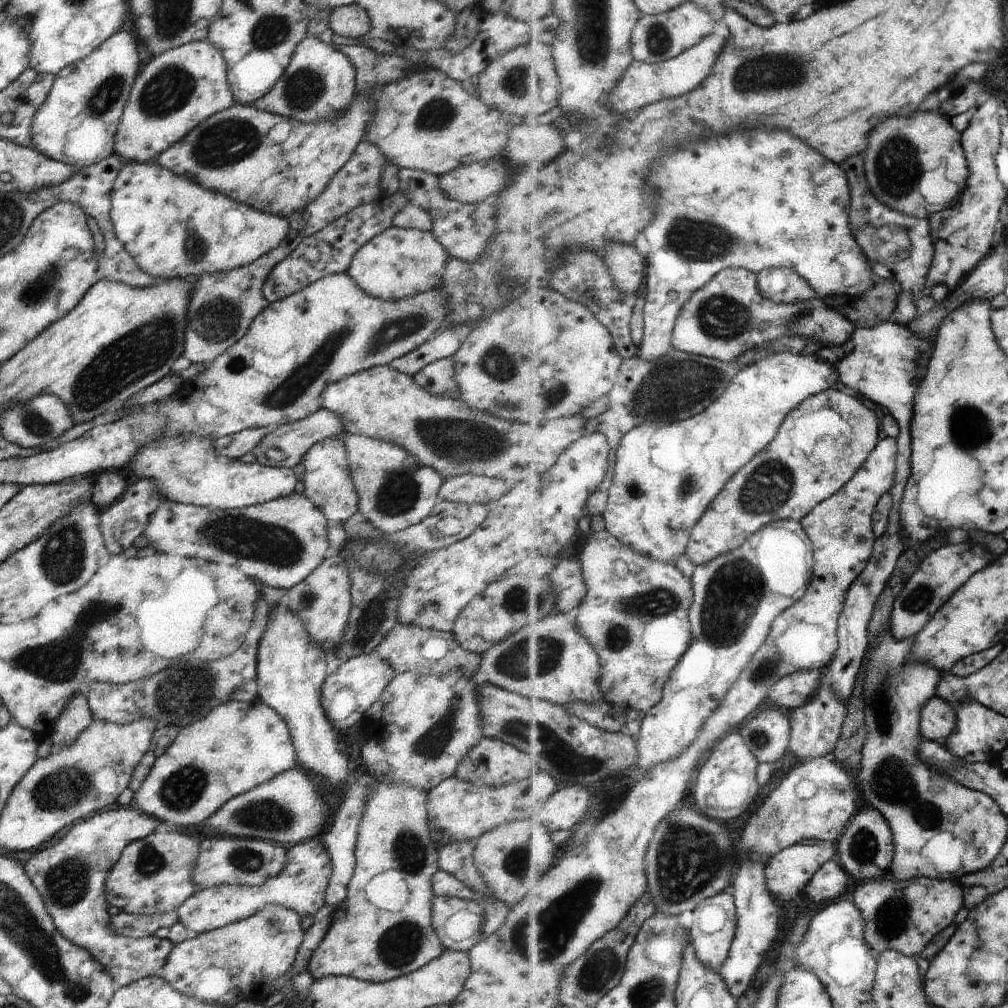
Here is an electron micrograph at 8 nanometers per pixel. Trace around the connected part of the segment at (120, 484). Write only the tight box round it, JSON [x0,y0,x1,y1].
[91,471,127,511]

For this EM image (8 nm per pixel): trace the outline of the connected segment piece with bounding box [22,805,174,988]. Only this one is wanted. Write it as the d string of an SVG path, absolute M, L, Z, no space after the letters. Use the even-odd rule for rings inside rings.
M134 805L113 806L78 821L54 846L35 850L23 869L38 889L56 928L71 943L85 948L112 977L116 988L122 988L144 977L160 975L173 944L152 935L131 939L118 935L110 924L105 899L105 878L117 863L127 844L156 832L160 821Z

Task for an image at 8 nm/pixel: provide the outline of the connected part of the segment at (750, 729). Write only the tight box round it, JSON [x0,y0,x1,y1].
[742,706,793,764]

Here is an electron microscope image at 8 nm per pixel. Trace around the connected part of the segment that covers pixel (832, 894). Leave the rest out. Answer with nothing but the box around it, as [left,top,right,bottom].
[806,860,850,902]

